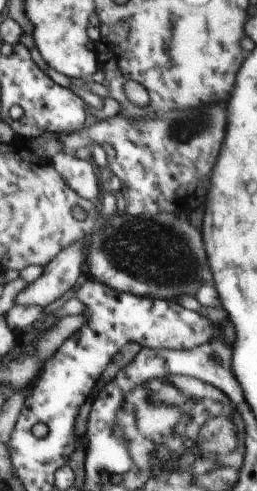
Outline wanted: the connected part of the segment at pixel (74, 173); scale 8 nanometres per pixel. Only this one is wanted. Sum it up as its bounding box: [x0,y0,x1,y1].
[51,151,101,201]

